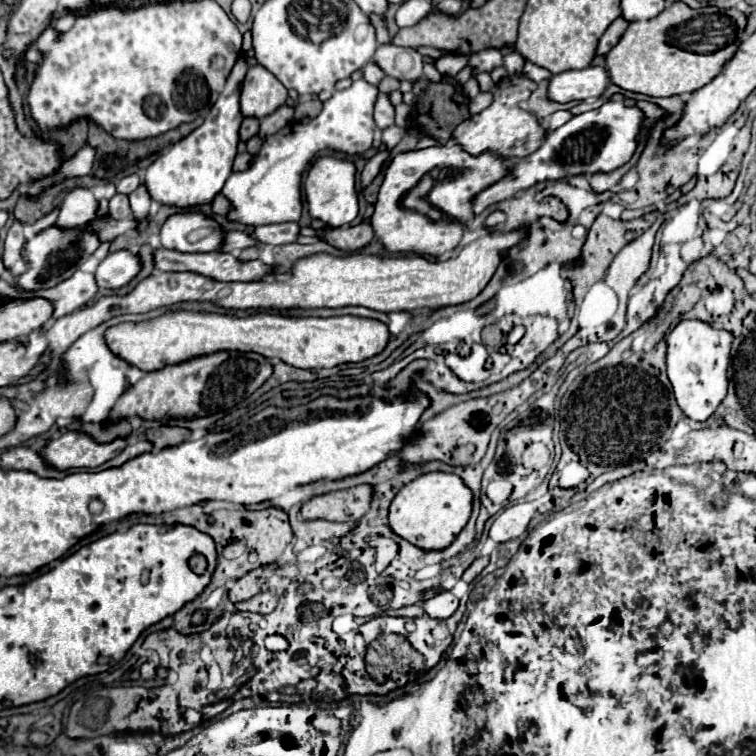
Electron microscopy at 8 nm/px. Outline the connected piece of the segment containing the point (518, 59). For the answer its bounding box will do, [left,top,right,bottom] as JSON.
[505,51,525,75]

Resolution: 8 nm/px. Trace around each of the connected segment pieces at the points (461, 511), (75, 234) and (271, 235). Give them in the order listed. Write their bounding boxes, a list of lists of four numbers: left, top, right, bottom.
[[389,473,471,551],[13,227,99,291],[253,221,299,245]]

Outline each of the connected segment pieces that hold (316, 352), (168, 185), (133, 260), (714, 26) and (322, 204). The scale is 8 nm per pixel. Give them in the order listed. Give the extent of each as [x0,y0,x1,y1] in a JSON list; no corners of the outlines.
[[105,311,389,371],[145,53,249,209],[95,249,141,289],[605,3,747,97],[305,157,359,227]]

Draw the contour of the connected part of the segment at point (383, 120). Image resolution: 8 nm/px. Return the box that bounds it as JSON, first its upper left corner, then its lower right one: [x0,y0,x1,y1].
[375,95,395,129]

